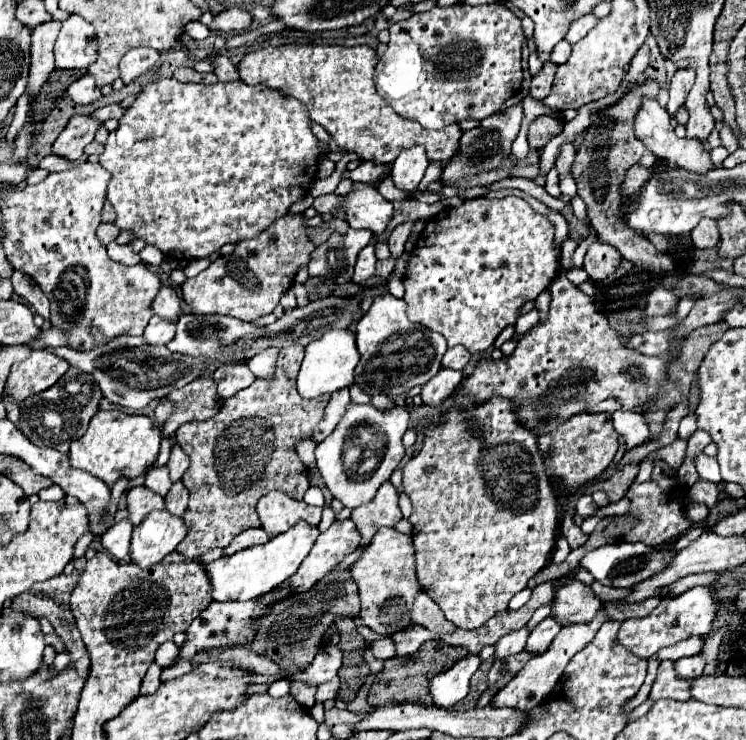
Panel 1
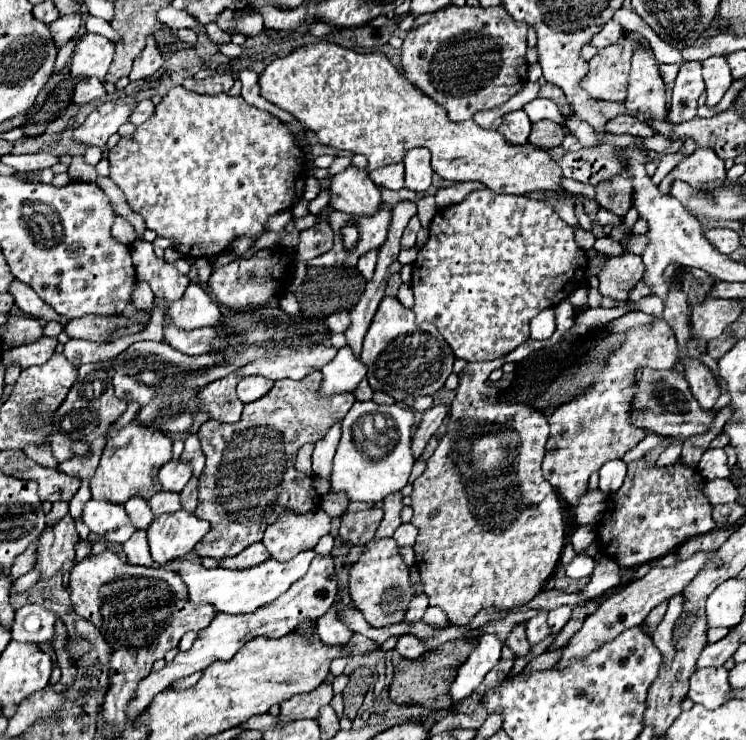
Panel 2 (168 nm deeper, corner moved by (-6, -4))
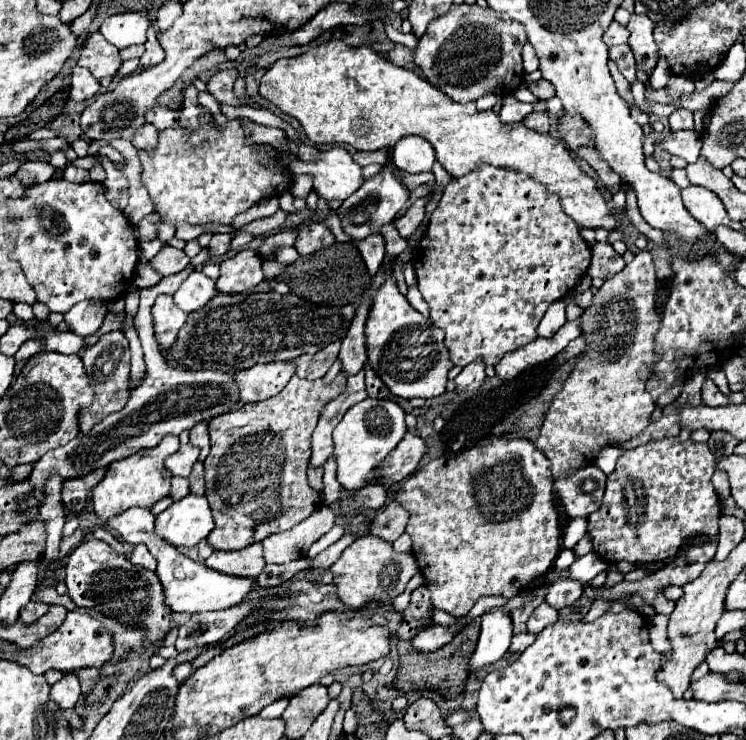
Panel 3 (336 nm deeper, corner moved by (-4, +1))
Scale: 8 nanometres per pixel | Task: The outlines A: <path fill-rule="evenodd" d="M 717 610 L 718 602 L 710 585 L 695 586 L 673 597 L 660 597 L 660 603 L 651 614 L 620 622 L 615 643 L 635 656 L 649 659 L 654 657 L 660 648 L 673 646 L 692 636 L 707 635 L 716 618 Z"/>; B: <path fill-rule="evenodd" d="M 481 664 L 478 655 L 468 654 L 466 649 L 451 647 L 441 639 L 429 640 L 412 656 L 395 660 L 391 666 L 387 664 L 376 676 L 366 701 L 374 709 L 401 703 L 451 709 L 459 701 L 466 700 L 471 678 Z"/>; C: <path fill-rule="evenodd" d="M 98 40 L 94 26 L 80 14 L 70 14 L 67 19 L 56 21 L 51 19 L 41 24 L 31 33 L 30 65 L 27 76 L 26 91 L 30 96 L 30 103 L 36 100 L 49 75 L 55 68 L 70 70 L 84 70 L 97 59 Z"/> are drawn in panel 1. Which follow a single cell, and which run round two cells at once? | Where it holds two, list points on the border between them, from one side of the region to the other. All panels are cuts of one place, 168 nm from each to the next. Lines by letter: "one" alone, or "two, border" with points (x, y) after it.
A: one
B: two, border (467, 652), (448, 668), (437, 673), (428, 682), (427, 689), (432, 704)
C: two, border (62, 21), (53, 45), (54, 65), (56, 67)

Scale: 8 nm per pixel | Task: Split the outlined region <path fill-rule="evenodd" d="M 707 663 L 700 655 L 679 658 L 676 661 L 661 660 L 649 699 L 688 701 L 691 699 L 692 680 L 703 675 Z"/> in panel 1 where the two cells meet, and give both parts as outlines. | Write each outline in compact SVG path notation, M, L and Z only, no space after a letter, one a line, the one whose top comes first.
M700 655L679 658L674 661L675 674L681 679L695 679L703 675L704 666L708 662Z
M661 660L651 691L649 692L649 699L654 701L661 699L688 701L691 699L691 686L691 679L681 679L676 676L674 661Z

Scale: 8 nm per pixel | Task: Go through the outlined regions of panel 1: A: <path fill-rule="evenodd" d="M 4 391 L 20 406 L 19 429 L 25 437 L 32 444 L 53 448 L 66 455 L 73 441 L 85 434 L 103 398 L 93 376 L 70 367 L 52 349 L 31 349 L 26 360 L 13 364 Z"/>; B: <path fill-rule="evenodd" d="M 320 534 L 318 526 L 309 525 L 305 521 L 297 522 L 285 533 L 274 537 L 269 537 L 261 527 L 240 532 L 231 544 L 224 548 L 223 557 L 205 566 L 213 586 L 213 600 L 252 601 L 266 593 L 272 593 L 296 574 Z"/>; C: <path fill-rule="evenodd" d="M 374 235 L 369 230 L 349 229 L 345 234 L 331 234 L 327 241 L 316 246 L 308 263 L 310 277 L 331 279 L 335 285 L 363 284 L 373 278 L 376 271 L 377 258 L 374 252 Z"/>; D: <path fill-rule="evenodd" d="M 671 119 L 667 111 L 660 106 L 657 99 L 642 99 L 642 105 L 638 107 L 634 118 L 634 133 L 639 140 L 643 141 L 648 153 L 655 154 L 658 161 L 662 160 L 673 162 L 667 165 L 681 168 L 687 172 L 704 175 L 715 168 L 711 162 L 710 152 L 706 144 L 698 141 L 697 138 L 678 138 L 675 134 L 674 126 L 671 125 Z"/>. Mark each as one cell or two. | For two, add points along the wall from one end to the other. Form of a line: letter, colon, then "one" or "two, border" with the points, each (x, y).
A: two, border (70, 367), (55, 383), (37, 393), (30, 394), (19, 404)
B: two, border (270, 537), (262, 544), (250, 545), (238, 549), (232, 554), (224, 555)
C: two, border (372, 242), (356, 256), (351, 277), (352, 281)
D: one

